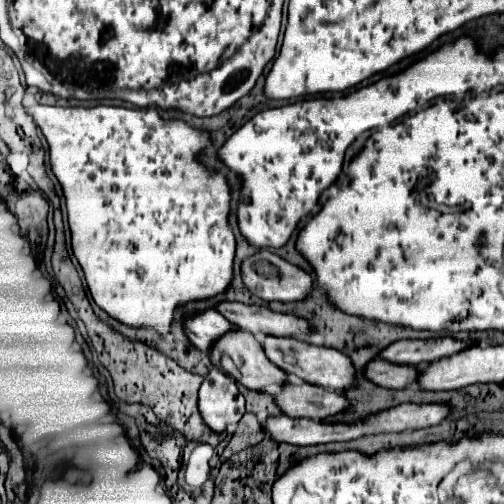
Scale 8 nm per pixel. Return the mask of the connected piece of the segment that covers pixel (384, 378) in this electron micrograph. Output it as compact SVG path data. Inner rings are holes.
M372 360L364 368L364 378L382 388L406 388L416 380L416 368L398 366L386 360Z

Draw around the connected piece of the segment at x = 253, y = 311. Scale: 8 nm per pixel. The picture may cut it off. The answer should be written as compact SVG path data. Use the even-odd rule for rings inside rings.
M222 300L216 304L216 310L234 326L248 330L256 336L306 336L308 322L290 314L278 314L266 306L246 306L242 302Z

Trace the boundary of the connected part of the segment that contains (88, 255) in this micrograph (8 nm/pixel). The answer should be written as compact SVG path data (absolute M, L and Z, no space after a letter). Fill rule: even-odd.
M32 104L26 106L28 114L34 118L36 126L40 126L42 134L50 144L50 162L56 178L62 184L66 196L66 210L68 210L68 224L72 232L72 250L76 260L84 270L86 284L94 302L106 310L116 320L130 324L130 326L148 326L154 328L158 334L166 334L170 330L172 314L178 304L188 300L202 300L222 294L232 280L232 260L236 250L236 238L228 226L228 212L230 212L230 188L222 174L214 174L212 170L200 166L196 162L196 154L210 144L206 132L192 128L182 120L162 120L156 110L128 110L118 106L94 106L94 108L58 108L58 106L44 106Z

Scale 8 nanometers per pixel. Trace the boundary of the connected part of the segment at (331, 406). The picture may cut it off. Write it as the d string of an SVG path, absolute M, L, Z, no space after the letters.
M286 382L280 386L280 392L274 394L276 406L282 414L290 418L314 418L324 420L342 412L348 402L342 394L332 388L322 388L308 382Z

